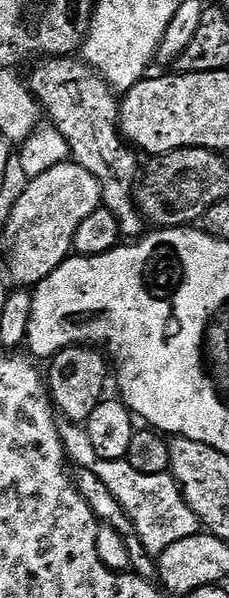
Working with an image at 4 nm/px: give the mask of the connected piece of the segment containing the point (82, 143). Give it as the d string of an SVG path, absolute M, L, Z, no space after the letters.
M44 57L41 63L32 71L30 86L33 95L40 100L41 108L46 112L51 122L62 133L68 143L71 162L78 164L100 182L100 198L103 206L112 211L120 226L120 235L125 240L135 241L145 234L146 220L137 206L134 194L134 184L138 179L139 163L137 152L126 145L126 140L120 133L120 99L117 92L109 87L108 82L80 57Z

